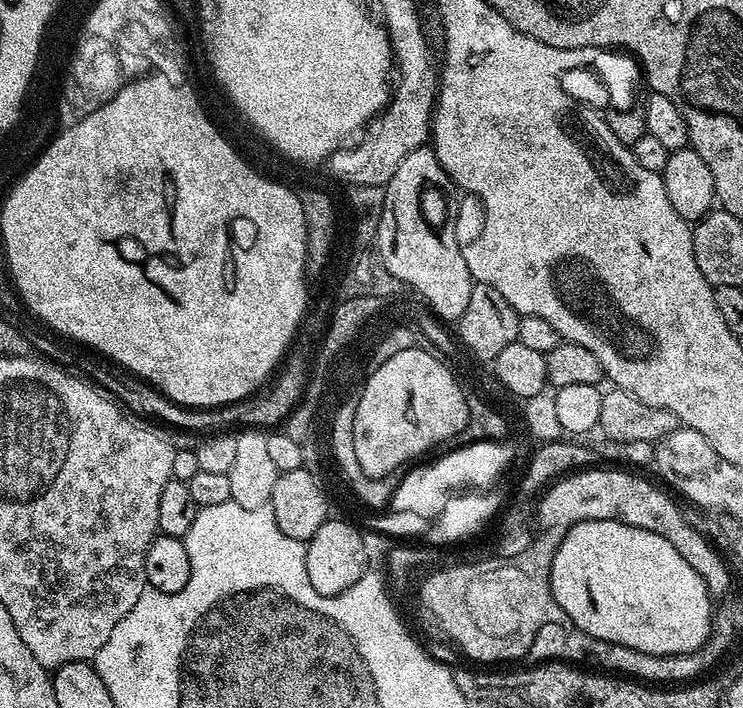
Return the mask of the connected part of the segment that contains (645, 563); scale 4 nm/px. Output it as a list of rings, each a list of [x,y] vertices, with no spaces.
[[[587,520],[581,524],[575,524],[566,534],[566,538],[562,538],[562,542],[554,554],[552,593],[570,624],[572,620],[571,627],[575,631],[585,632],[594,638],[602,638],[606,642],[614,642],[618,646],[630,646],[630,650],[642,650],[642,654],[677,656],[678,654],[697,652],[701,646],[707,644],[714,627],[714,601],[708,592],[706,582],[702,582],[698,570],[694,570],[690,566],[690,562],[686,562],[686,558],[682,558],[682,554],[678,554],[678,550],[674,550],[674,546],[670,546],[670,542],[666,542],[666,538],[662,538],[662,534],[642,530],[637,524],[623,524],[617,520]]]

